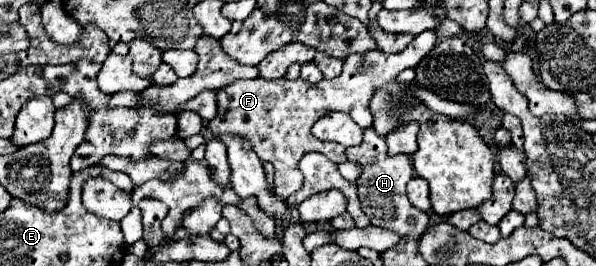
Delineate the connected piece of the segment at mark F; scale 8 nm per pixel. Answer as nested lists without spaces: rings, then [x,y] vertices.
[[[423,31],[415,37],[405,51],[401,53],[383,53],[369,51],[365,55],[351,55],[343,63],[343,73],[335,79],[323,79],[315,85],[303,79],[275,79],[267,81],[263,77],[257,79],[239,79],[217,91],[217,117],[209,121],[209,129],[215,137],[223,133],[241,135],[251,141],[253,151],[261,161],[269,161],[275,167],[275,193],[277,197],[287,199],[295,191],[303,187],[303,173],[299,171],[299,161],[305,153],[323,153],[333,163],[343,163],[345,147],[329,141],[317,141],[311,133],[311,127],[317,119],[331,111],[349,113],[351,119],[367,129],[373,125],[373,115],[369,111],[371,95],[381,89],[381,85],[389,79],[395,79],[403,69],[417,67],[417,63],[437,45],[435,31]]]

